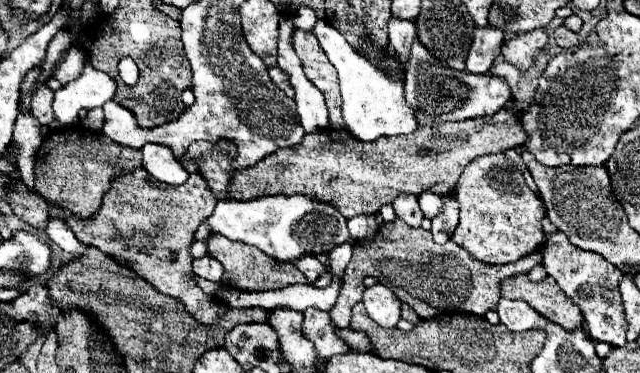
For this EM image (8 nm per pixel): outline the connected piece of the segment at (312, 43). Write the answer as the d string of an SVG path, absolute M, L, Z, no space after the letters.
M297 29L293 33L293 49L301 59L303 71L307 79L325 93L325 101L329 107L329 121L333 129L343 129L343 117L341 117L341 101L339 101L339 81L335 67L329 63L327 55L323 53L317 37L313 31Z

